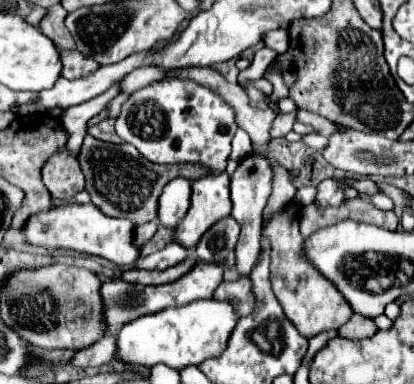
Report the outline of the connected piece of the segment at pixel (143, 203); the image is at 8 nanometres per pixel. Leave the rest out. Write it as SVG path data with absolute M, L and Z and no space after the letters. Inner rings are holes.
M92 136L84 138L78 158L80 158L82 172L86 176L86 190L92 196L92 204L98 206L106 216L128 218L136 226L156 218L160 192L172 178L183 176L189 180L196 180L207 175L208 172L202 164L172 164L172 166L150 164L150 160L142 158L138 150L130 144L116 146L96 140Z

